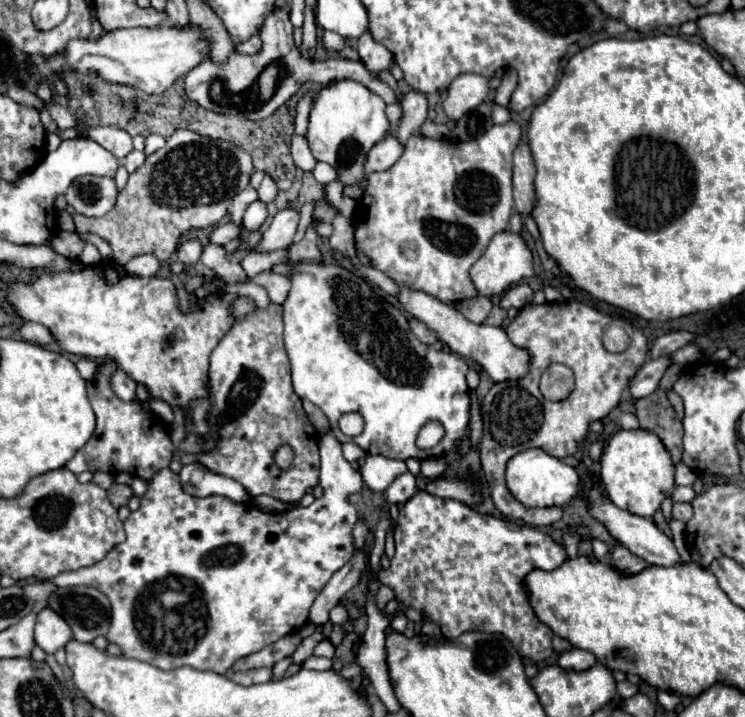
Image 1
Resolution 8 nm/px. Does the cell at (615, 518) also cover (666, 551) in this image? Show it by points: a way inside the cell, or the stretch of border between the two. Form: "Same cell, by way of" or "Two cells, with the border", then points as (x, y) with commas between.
Same cell, by way of (631, 530)

